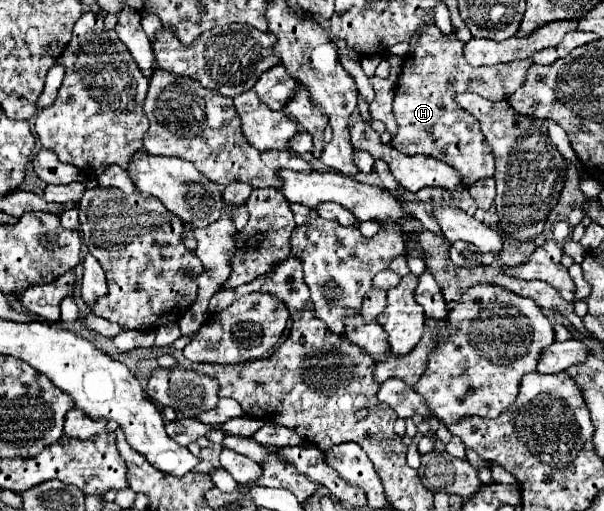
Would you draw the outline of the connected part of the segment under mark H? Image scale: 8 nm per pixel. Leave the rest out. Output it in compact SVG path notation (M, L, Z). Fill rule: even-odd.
M429 21L425 29L421 29L419 43L401 63L393 99L393 113L399 133L393 137L391 145L405 155L429 155L445 161L447 165L461 171L467 185L477 183L477 179L493 177L493 153L481 135L479 123L465 109L457 107L453 95L469 91L491 101L509 99L509 95L513 95L513 91L525 83L525 75L531 65L533 59L527 57L515 59L513 63L473 67L463 57L463 43L453 33L441 33L435 21Z

